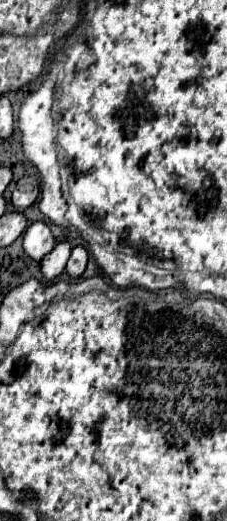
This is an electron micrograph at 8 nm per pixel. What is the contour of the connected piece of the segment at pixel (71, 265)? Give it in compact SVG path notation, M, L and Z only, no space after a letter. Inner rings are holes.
M75 247L75 249L71 251L71 257L69 257L69 261L67 261L65 271L67 271L73 279L77 279L77 277L83 275L85 265L87 265L87 251L85 251L83 247Z

